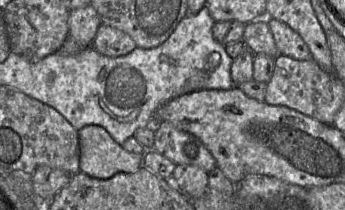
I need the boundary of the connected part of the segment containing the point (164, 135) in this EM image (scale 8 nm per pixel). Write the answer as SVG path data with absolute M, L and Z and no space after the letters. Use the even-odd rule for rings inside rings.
M167 121L157 125L153 150L176 165L195 165L207 173L217 167L215 158L200 139Z

